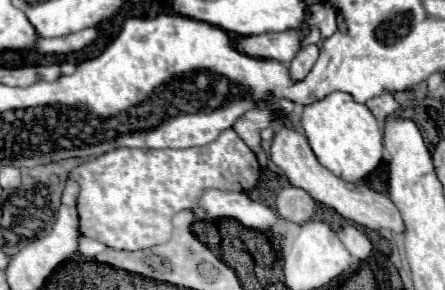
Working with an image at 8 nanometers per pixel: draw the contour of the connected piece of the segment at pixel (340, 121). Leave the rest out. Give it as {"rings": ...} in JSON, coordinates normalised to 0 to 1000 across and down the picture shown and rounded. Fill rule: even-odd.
{"rings":[[[746,317],[728,345],[683,366],[679,448],[719,566],[787,634],[809,634],[849,579],[858,552],[863,462],[854,428],[818,359],[800,359],[791,331],[773,317]]]}

